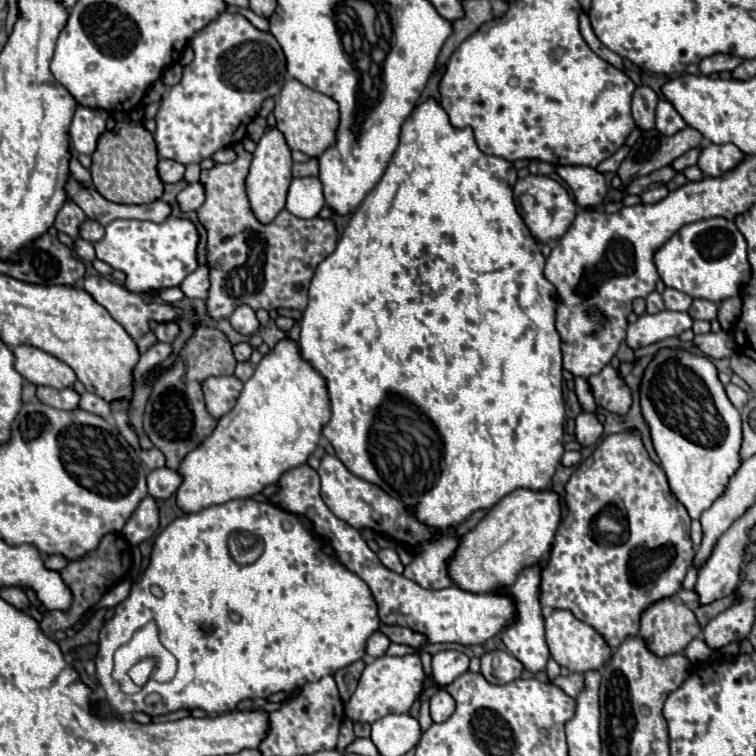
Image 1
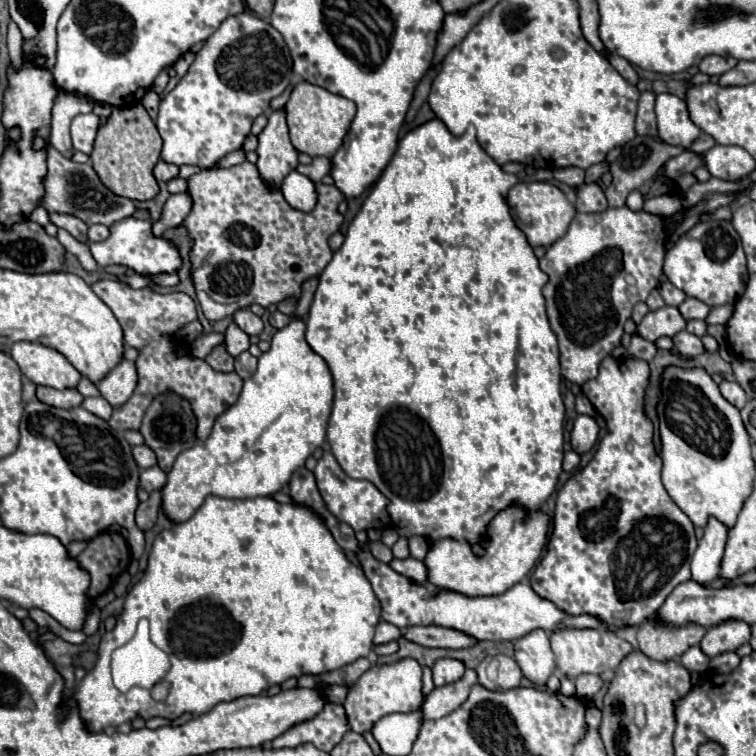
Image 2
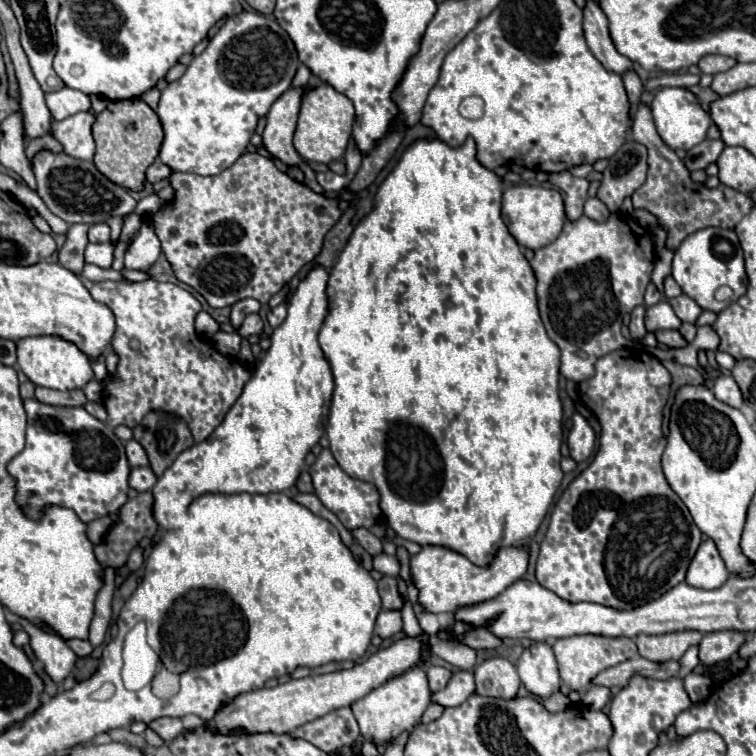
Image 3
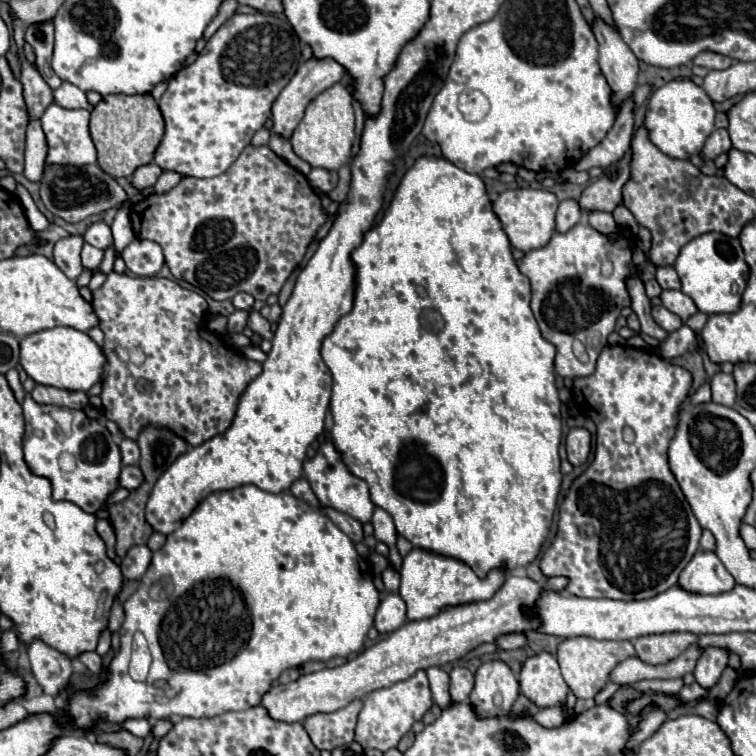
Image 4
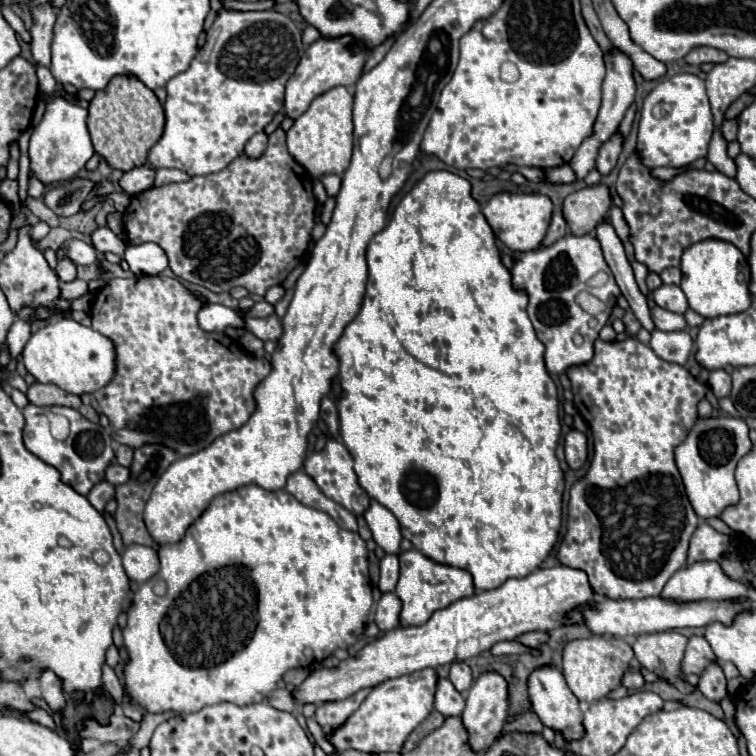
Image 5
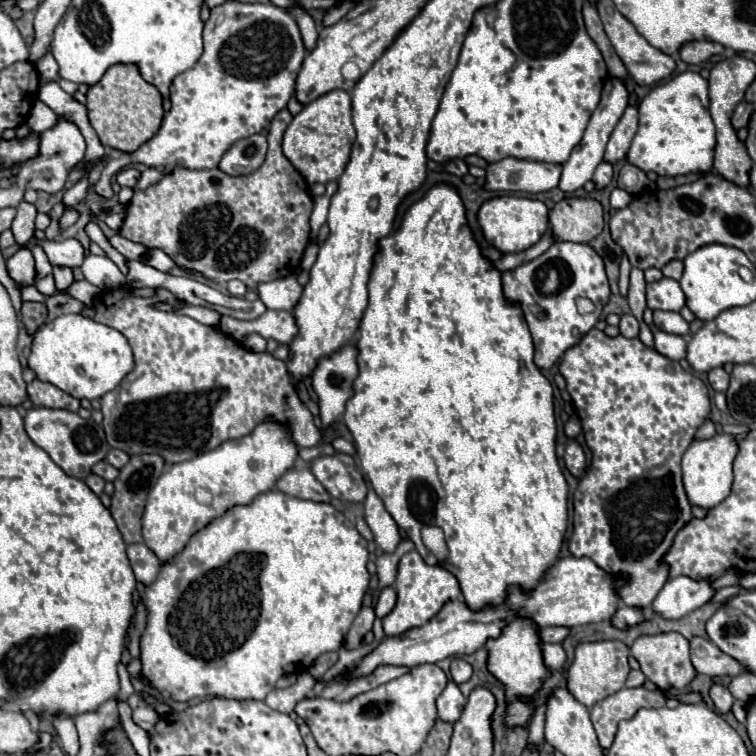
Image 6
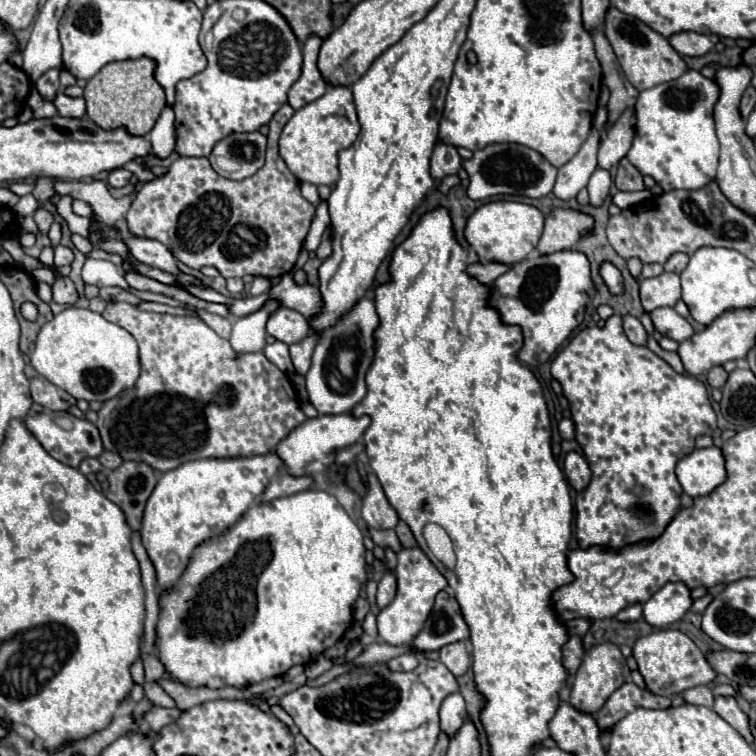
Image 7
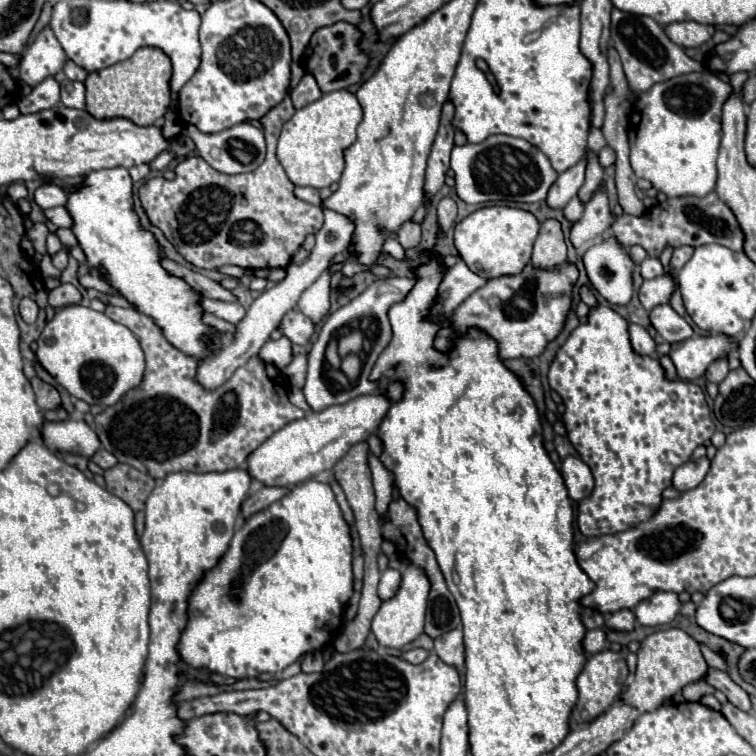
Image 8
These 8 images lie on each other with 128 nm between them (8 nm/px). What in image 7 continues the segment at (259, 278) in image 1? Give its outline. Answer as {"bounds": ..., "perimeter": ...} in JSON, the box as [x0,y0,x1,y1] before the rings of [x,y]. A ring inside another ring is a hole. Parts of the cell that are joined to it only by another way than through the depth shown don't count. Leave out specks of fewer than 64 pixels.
{"bounds":[126,104,314,278],"perimeter":[[[284,104],[276,112],[276,116],[272,116],[270,132],[268,132],[266,164],[250,178],[238,182],[222,178],[212,170],[208,158],[178,158],[170,164],[164,176],[144,182],[142,190],[138,192],[136,200],[132,202],[126,214],[130,234],[154,238],[162,242],[166,248],[170,248],[174,258],[184,262],[186,266],[196,270],[202,266],[212,266],[224,278],[232,278],[232,276],[278,278],[282,274],[292,272],[314,216],[314,206],[300,194],[300,182],[290,174],[288,166],[278,154],[280,132],[284,124],[292,118],[292,114],[294,114],[292,106]]]}

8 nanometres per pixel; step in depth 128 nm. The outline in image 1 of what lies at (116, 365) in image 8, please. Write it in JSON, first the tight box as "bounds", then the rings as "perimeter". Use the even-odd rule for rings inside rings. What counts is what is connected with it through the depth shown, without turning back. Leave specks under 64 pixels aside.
{"bounds":[14,346,76,388],"perimeter":[[[16,346],[14,348],[14,368],[28,382],[36,386],[52,386],[52,388],[68,388],[76,382],[74,370],[52,354],[34,348],[34,346]]]}

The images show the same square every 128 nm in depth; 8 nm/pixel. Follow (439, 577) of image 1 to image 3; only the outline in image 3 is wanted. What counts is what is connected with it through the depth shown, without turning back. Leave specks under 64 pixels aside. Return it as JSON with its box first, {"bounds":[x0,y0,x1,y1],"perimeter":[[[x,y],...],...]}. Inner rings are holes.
{"bounds":[310,450,400,576],"perimeter":[[[322,450],[320,452],[318,460],[310,466],[310,476],[312,476],[312,482],[314,482],[316,496],[320,498],[320,502],[328,510],[332,510],[338,516],[338,520],[344,524],[346,530],[356,530],[356,528],[362,528],[362,526],[374,526],[376,522],[380,522],[382,510],[378,506],[378,502],[380,502],[378,488],[374,484],[366,484],[366,482],[350,478],[336,464],[336,460],[334,460],[330,450]],[[376,556],[374,570],[378,570],[380,574],[386,574],[386,576],[398,576],[400,560],[396,556]]]}

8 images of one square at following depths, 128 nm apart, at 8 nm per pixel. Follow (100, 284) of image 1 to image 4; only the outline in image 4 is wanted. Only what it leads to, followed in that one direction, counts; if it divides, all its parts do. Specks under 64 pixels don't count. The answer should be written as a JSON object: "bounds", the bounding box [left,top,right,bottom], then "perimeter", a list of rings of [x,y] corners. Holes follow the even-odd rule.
{"bounds":[92,272,262,446],"perimeter":[[[110,272],[106,282],[92,292],[92,306],[100,318],[100,330],[104,332],[104,356],[108,360],[104,384],[102,384],[102,412],[108,420],[116,422],[126,438],[136,440],[140,430],[148,424],[156,428],[170,428],[190,446],[200,446],[212,436],[224,432],[234,414],[240,394],[246,386],[262,372],[262,364],[248,360],[240,352],[216,342],[208,328],[202,326],[208,312],[206,300],[182,288],[180,284],[166,278],[140,278],[130,274]],[[140,346],[144,350],[144,362],[134,364],[130,360],[130,348]]]}

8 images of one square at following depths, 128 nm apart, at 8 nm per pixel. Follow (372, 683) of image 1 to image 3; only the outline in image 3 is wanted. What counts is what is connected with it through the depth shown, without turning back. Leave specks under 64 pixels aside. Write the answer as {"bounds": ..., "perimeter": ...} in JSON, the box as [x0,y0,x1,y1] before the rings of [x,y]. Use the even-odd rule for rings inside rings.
{"bounds":[350,666,430,744],"perimeter":[[[414,666],[400,676],[386,680],[382,686],[374,688],[364,698],[352,702],[350,708],[356,716],[364,740],[372,740],[374,744],[384,744],[396,738],[400,732],[410,730],[420,720],[428,704],[430,704],[430,688],[428,688],[426,672],[420,666]]]}

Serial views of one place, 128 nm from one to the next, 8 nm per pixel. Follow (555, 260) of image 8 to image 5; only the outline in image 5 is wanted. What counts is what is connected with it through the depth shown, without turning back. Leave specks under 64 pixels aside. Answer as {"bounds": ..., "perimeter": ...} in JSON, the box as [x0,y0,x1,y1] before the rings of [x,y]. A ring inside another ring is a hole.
{"bounds":[564,184,612,236],"perimeter":[[[596,184],[572,192],[564,200],[564,218],[576,236],[590,234],[612,206],[610,186]]]}

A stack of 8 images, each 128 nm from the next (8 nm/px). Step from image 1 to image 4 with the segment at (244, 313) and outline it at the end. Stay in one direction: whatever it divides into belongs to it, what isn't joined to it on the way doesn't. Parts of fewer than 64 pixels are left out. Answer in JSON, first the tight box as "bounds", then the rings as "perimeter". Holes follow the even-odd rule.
{"bounds":[248,310,272,340],"perimeter":[[[252,310],[250,316],[248,316],[248,328],[254,332],[254,334],[260,334],[262,338],[266,340],[272,340],[272,332],[270,332],[270,322],[266,318],[260,316],[260,312]]]}

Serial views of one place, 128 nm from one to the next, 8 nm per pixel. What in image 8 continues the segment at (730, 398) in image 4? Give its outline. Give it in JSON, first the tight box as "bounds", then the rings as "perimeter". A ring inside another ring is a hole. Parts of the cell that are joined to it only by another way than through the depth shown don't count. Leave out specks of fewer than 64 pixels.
{"bounds":[704,360,728,384],"perimeter":[[[716,360],[708,366],[704,378],[708,382],[714,382],[714,384],[720,384],[720,380],[724,380],[724,376],[728,374],[728,360]]]}

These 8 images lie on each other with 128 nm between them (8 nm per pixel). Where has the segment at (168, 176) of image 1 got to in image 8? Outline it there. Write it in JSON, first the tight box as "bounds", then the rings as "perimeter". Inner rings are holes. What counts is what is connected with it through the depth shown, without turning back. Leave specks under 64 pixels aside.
{"bounds":[66,168,214,356],"perimeter":[[[112,168],[90,172],[84,180],[84,188],[68,196],[66,208],[74,218],[72,232],[76,234],[88,264],[104,266],[108,282],[140,312],[154,318],[170,344],[188,356],[202,356],[204,342],[200,338],[214,330],[200,320],[200,294],[160,266],[160,246],[150,232],[140,228],[138,216],[132,212],[132,178],[128,170]]]}

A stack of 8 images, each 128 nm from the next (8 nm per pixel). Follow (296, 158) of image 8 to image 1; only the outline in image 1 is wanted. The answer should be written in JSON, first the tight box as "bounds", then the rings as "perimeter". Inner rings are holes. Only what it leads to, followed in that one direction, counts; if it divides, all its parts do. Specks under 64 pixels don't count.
{"bounds":[274,80,338,158],"perimeter":[[[288,80],[282,86],[282,92],[278,94],[274,104],[274,116],[276,128],[284,134],[290,150],[300,150],[306,156],[316,158],[334,144],[334,134],[338,126],[338,104],[332,98],[300,84],[298,80]]]}

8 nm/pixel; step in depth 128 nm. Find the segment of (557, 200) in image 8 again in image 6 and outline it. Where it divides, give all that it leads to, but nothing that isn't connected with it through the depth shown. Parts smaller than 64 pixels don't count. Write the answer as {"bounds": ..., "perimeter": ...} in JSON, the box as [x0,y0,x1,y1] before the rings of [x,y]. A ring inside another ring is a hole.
{"bounds":[558,76,630,192],"perimeter":[[[608,76],[606,82],[604,82],[604,90],[602,90],[602,100],[596,108],[596,112],[592,114],[590,122],[588,122],[588,128],[584,132],[584,138],[580,140],[580,144],[572,150],[570,154],[570,160],[566,160],[562,164],[562,178],[560,178],[560,184],[558,188],[564,190],[564,192],[574,192],[578,188],[582,188],[594,174],[596,166],[604,160],[604,150],[606,150],[606,144],[608,144],[608,138],[612,134],[612,130],[616,128],[618,120],[622,118],[624,110],[628,108],[628,100],[630,100],[630,92],[626,88],[626,84],[620,80],[620,78],[614,78],[614,76]]]}

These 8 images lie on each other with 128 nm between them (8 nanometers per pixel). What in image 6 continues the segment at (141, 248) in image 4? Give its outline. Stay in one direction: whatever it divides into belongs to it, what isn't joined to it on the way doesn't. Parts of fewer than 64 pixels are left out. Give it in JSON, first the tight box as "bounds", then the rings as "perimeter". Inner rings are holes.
{"bounds":[140,248,176,272],"perimeter":[[[150,248],[150,250],[140,258],[140,262],[142,262],[142,264],[148,264],[148,266],[160,270],[160,272],[170,272],[170,270],[176,266],[174,260],[172,260],[168,254],[164,254],[160,248]]]}

